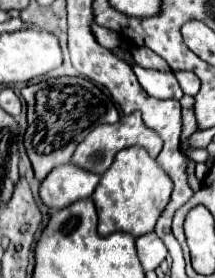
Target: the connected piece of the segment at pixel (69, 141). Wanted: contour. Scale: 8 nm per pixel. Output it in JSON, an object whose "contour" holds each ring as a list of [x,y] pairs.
{"contour":[[[57,77],[45,79],[35,85],[21,89],[21,95],[27,103],[27,131],[25,131],[25,149],[33,163],[35,177],[43,181],[51,169],[69,163],[77,145],[85,135],[101,123],[117,123],[119,113],[113,105],[109,91],[83,77]]]}

